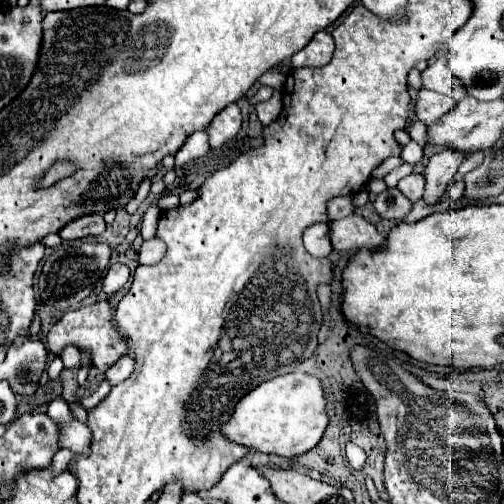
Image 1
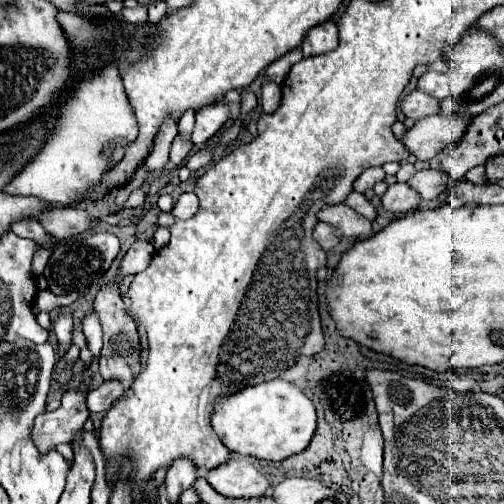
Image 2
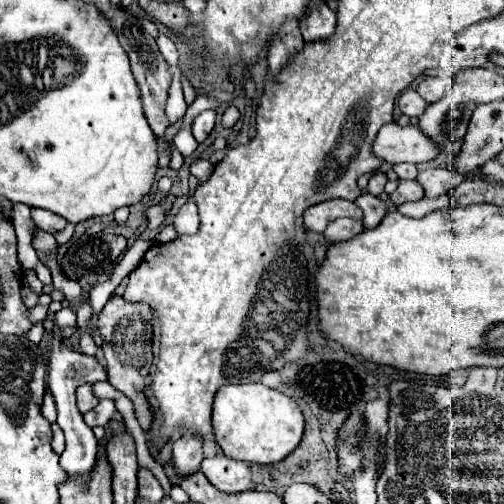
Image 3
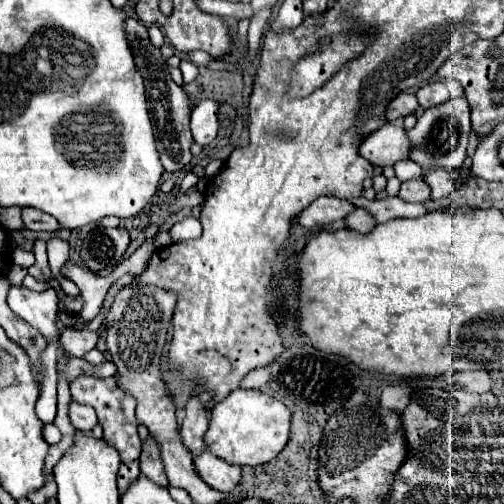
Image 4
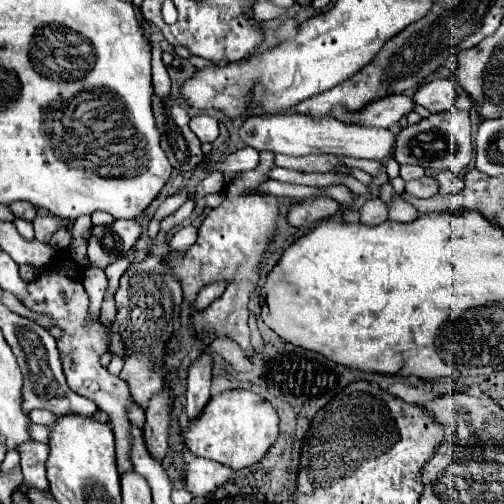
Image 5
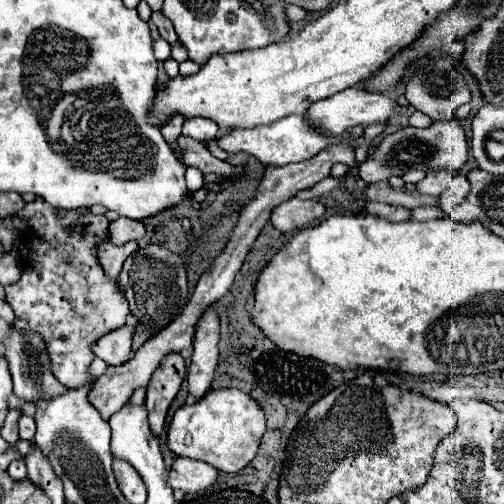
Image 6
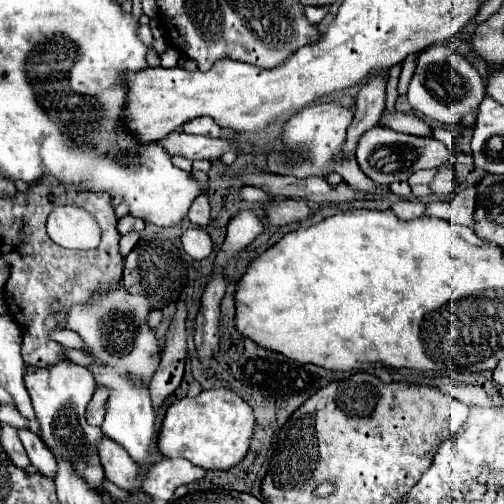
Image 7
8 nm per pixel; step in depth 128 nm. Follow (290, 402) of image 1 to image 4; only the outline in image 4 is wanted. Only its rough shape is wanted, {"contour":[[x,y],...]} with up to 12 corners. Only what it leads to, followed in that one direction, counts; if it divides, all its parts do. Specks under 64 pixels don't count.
{"contour":[[258,390],[212,406],[204,442],[236,466],[266,464],[290,410]]}

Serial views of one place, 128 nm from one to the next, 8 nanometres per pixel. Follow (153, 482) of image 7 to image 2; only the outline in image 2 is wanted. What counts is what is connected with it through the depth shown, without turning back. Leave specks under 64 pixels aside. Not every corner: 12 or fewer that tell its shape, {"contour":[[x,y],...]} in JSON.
{"contour":[[232,456],[204,476],[228,498],[266,496],[266,476]]}

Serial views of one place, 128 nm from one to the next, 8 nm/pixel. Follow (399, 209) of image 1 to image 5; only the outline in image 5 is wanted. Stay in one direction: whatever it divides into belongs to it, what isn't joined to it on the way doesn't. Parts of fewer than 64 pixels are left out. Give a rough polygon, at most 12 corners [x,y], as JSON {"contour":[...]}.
{"contour":[[434,176],[406,182],[406,192],[416,198],[430,198],[438,192]]}

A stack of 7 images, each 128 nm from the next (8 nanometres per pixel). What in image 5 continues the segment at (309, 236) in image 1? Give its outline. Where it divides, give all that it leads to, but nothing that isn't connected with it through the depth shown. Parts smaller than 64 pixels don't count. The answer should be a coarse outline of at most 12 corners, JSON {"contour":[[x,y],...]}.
{"contour":[[370,198],[360,208],[360,222],[376,226],[388,220],[388,206]]}

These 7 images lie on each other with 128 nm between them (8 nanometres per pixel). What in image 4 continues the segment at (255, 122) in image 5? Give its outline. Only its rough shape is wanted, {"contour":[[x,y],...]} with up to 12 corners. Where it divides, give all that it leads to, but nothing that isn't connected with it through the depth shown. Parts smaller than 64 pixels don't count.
{"contour":[[390,122],[360,142],[374,166],[408,158],[406,130]]}

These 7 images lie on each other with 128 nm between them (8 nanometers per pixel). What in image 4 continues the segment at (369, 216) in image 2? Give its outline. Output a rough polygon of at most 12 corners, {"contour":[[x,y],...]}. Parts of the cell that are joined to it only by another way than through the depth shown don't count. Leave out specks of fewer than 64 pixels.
{"contour":[[398,196],[350,202],[366,208],[376,222],[418,218],[428,212],[424,204],[410,204]]}

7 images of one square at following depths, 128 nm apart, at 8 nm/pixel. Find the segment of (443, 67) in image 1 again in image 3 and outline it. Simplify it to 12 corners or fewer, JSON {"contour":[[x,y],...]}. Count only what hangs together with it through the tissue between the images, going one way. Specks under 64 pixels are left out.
{"contour":[[426,78],[418,94],[428,102],[438,102],[446,94],[440,78]]}

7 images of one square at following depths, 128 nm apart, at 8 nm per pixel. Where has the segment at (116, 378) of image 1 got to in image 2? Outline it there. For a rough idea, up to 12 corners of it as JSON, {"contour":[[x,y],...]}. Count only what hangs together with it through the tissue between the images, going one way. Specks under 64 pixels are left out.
{"contour":[[104,382],[88,392],[88,408],[106,412],[122,394],[118,382]]}

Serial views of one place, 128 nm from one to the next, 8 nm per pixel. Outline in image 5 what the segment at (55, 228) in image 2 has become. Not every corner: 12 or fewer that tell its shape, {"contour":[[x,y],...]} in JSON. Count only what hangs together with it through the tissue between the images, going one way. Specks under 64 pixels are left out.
{"contour":[[28,202],[10,204],[14,216],[28,222],[36,218],[34,206]]}

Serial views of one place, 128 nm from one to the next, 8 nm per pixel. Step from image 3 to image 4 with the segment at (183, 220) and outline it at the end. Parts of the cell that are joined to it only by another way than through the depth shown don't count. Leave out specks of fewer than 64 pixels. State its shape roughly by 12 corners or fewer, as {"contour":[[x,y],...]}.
{"contour":[[190,216],[170,229],[174,243],[198,238],[200,220]]}

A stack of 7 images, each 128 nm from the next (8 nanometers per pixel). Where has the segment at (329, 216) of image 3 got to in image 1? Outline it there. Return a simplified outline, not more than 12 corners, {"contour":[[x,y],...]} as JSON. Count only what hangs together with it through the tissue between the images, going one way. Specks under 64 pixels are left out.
{"contour":[[362,216],[330,222],[336,250],[380,248],[384,236]]}

